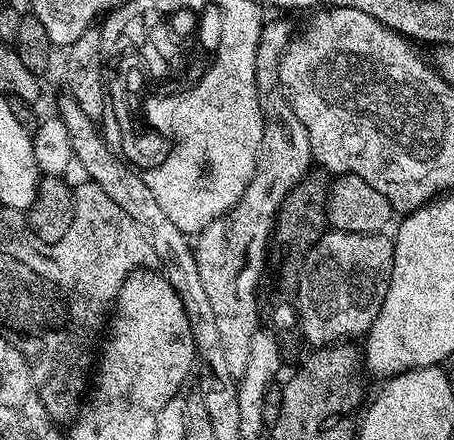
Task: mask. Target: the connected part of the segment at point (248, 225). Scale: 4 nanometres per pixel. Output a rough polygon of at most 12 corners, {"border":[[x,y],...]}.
{"border":[[269,19],[254,82],[264,115],[238,203],[194,240],[232,378],[262,324],[256,293],[286,194],[314,164],[278,78],[293,35]]}

